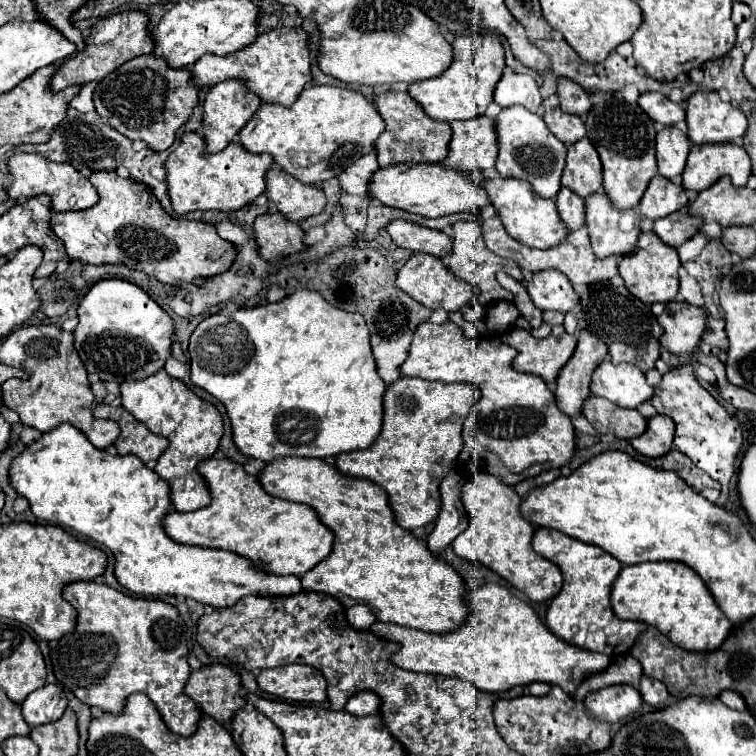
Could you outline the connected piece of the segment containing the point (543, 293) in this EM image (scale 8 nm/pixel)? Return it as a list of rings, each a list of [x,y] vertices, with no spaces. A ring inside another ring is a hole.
[[[545,270],[533,274],[531,282],[527,284],[527,290],[539,310],[557,310],[567,314],[573,306],[579,304],[577,292],[569,284],[569,280],[561,276],[561,272]]]

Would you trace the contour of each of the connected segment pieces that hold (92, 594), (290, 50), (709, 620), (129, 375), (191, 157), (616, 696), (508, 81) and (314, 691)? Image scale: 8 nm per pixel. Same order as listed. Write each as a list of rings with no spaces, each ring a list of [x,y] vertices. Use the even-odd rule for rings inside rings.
[[[95,580],[67,584],[63,598],[77,610],[77,624],[75,632],[65,634],[51,648],[57,682],[101,712],[119,712],[129,694],[145,692],[171,732],[193,734],[201,712],[183,694],[191,668],[187,664],[189,650],[183,638],[183,620],[177,608],[161,600],[127,596]]]
[[[273,28],[229,56],[203,56],[191,66],[191,76],[195,86],[215,86],[225,80],[243,80],[247,90],[257,94],[263,102],[293,106],[305,84],[311,82],[307,34],[301,28]]]
[[[641,562],[625,566],[611,586],[611,608],[617,618],[641,620],[655,626],[675,646],[691,652],[709,652],[721,646],[733,624],[717,608],[701,576],[681,562]]]
[[[101,280],[95,282],[83,300],[77,306],[79,324],[73,332],[75,348],[79,358],[83,360],[89,374],[99,374],[101,380],[143,380],[163,368],[165,360],[171,356],[171,334],[173,334],[173,320],[171,316],[159,308],[139,286],[125,282],[125,280]]]
[[[185,132],[181,144],[169,154],[165,162],[167,170],[167,194],[177,214],[191,210],[219,210],[233,212],[253,202],[265,190],[265,172],[273,164],[269,154],[251,154],[243,146],[231,142],[217,154],[205,152],[205,140],[197,132]]]
[[[613,684],[607,688],[601,688],[597,692],[591,692],[585,698],[585,706],[589,712],[605,722],[619,722],[635,712],[639,712],[643,700],[637,688],[631,688],[629,684]]]
[[[505,72],[495,88],[495,104],[501,108],[505,106],[515,106],[521,104],[531,112],[537,112],[541,106],[541,94],[539,86],[533,80],[533,76],[527,74],[515,74],[515,72]]]
[[[287,664],[273,670],[261,670],[257,684],[263,692],[293,702],[323,702],[327,700],[325,676],[307,664]]]

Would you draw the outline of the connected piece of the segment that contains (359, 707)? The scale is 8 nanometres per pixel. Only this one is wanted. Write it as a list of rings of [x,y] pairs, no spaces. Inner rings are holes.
[[[357,692],[355,696],[349,698],[345,710],[355,716],[365,716],[365,714],[377,714],[379,712],[379,700],[377,694],[373,692]]]

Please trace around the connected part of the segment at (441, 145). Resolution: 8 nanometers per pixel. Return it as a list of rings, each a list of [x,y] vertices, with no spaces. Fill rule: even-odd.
[[[387,90],[381,94],[373,96],[373,104],[377,108],[377,112],[381,114],[381,118],[385,120],[385,132],[375,140],[375,148],[377,148],[377,160],[379,166],[389,166],[389,164],[397,164],[397,162],[441,162],[445,158],[449,140],[451,140],[451,126],[447,122],[437,122],[431,120],[429,116],[425,116],[423,108],[407,94],[407,92],[395,92],[395,90]],[[379,142],[385,148],[397,148],[397,146],[405,146],[409,144],[415,154],[379,154]]]

